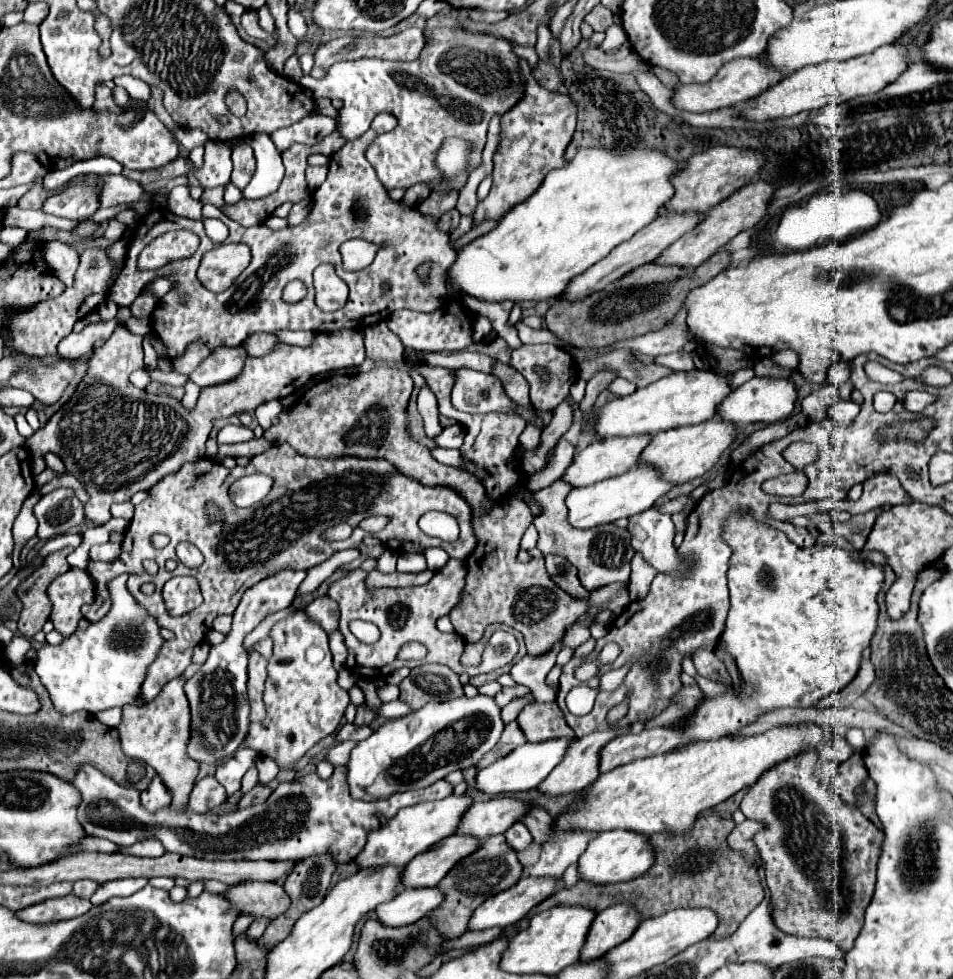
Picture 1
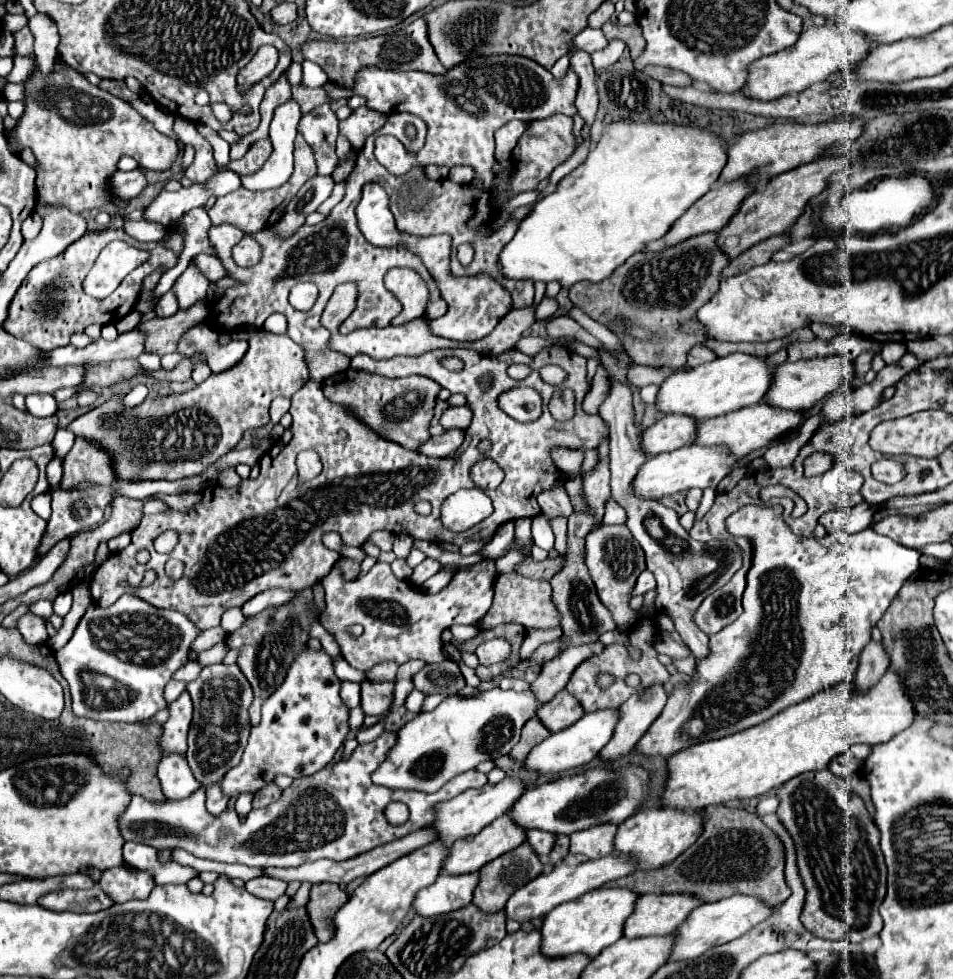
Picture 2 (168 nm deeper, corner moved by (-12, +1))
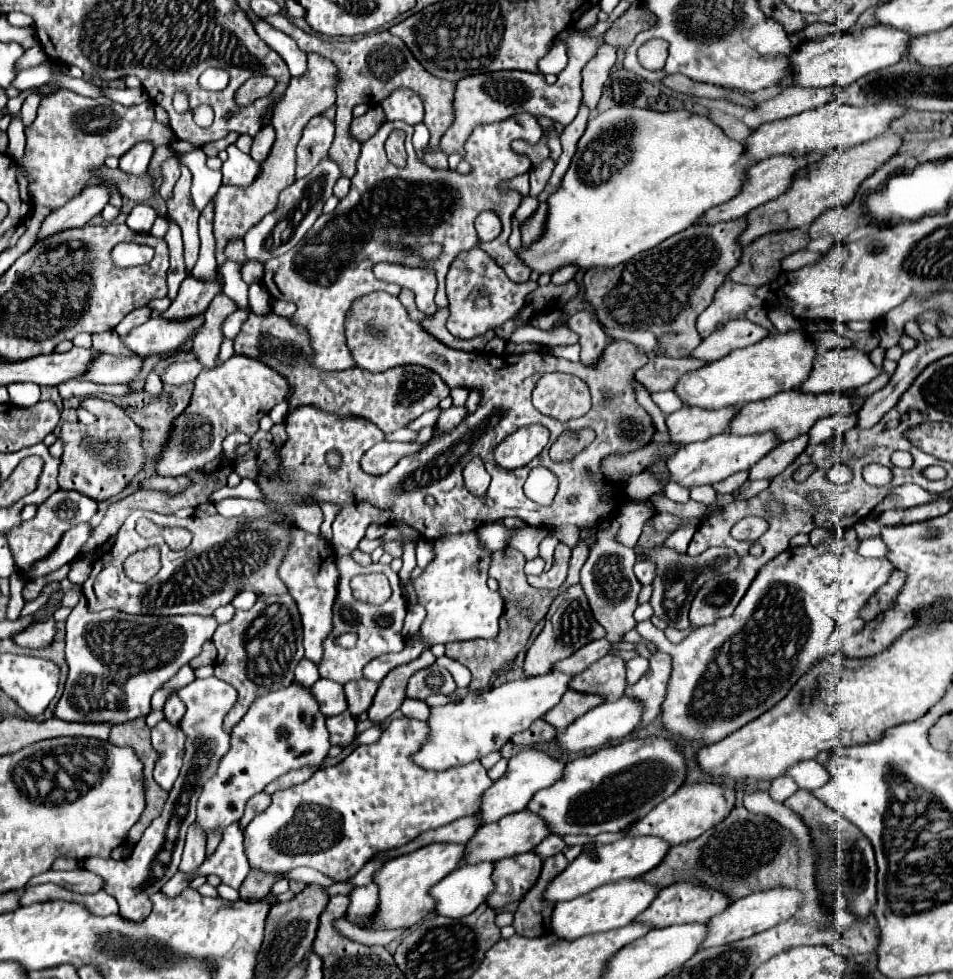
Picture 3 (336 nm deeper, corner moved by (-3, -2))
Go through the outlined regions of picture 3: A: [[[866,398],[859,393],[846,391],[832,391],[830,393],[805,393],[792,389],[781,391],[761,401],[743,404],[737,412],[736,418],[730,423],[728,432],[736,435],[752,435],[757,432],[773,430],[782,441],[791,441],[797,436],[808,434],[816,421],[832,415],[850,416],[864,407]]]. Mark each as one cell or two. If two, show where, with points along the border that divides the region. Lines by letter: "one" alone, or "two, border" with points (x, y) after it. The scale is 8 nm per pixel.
A: one

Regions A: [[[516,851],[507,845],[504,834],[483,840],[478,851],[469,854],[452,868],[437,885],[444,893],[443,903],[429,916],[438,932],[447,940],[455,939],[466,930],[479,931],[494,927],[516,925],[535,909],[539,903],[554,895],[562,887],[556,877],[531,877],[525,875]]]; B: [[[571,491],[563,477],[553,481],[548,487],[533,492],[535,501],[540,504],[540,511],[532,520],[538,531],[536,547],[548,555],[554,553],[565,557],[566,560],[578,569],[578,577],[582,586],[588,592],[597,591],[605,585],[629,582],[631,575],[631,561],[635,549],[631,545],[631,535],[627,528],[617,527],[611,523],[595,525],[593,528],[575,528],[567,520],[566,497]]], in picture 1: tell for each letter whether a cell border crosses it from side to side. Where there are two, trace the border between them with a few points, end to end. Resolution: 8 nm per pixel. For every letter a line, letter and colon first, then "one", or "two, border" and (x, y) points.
A: two, border (524, 875), (513, 885), (488, 897), (470, 915), (467, 929)
B: one

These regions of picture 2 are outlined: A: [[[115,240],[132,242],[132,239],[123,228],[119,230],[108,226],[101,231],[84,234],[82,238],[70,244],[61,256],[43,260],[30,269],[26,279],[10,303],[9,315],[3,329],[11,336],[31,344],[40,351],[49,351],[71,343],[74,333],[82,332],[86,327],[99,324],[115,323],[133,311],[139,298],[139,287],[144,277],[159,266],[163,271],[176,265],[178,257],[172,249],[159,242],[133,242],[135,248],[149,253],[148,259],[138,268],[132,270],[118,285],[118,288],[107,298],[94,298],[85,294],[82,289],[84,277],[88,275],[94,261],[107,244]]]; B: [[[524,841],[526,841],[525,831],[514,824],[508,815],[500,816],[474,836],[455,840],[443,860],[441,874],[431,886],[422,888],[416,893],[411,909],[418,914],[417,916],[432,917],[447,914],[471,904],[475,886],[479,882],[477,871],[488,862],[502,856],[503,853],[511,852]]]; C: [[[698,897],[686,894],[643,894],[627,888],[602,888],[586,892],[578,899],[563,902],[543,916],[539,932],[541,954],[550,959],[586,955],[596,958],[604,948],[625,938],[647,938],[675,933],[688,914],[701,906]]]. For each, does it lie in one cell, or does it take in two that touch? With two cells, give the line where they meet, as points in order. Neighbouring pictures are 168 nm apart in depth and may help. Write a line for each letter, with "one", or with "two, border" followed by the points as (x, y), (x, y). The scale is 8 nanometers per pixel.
A: one
B: two, border (441, 873), (450, 875), (460, 875), (466, 872), (476, 873)
C: two, border (639, 895), (623, 924), (623, 936)

